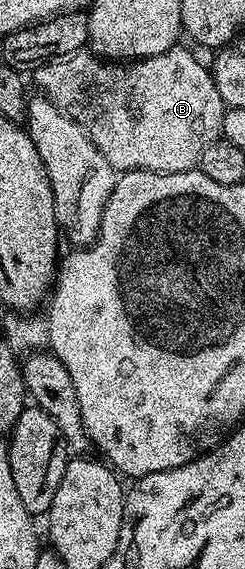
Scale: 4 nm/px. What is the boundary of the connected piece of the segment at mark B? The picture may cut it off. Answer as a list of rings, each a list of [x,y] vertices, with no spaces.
[[[176,44],[164,54],[138,60],[104,60],[94,52],[81,49],[62,60],[51,60],[34,71],[42,93],[61,112],[65,112],[93,140],[116,172],[151,170],[154,174],[176,174],[198,167],[201,152],[220,137],[223,128],[221,92],[217,92],[215,75],[197,60],[190,49]]]

